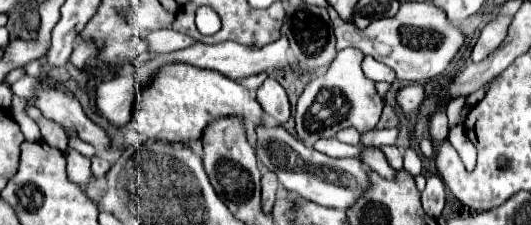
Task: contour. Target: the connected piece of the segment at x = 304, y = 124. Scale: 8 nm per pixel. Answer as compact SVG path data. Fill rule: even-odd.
M358 49L338 51L338 55L332 61L330 69L322 77L316 77L316 79L312 79L306 85L306 89L300 95L298 105L296 105L296 137L300 141L304 141L308 145L314 145L322 137L336 137L336 133L340 129L344 129L344 127L356 127L360 133L366 133L366 131L370 131L370 129L376 127L376 123L380 121L380 113L384 109L384 101L376 93L374 81L366 79L366 75L362 73L362 67L360 67L362 59L364 59L364 53L360 53Z

